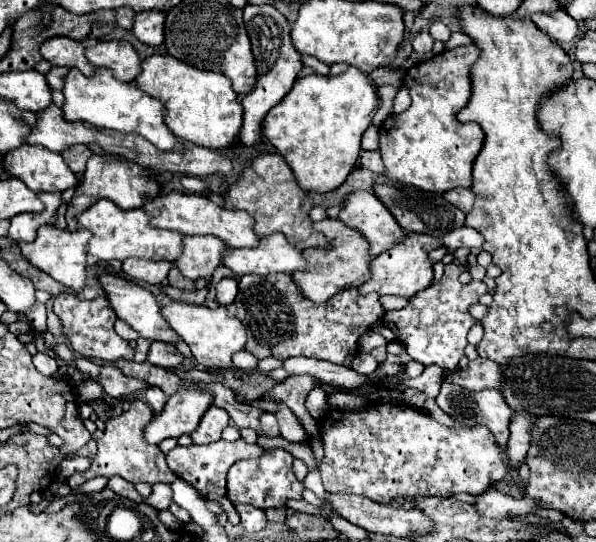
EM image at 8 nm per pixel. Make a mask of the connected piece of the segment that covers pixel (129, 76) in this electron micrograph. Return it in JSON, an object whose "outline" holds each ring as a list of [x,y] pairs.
{"outline":[[[109,40],[97,42],[95,46],[87,48],[85,56],[95,66],[107,66],[113,70],[115,78],[121,82],[133,82],[137,74],[141,74],[141,58],[129,42],[123,40]]]}

